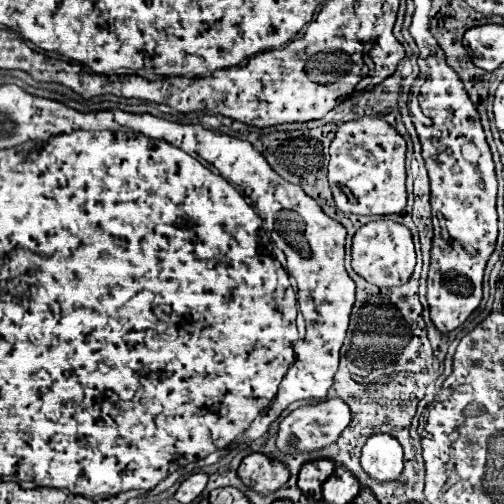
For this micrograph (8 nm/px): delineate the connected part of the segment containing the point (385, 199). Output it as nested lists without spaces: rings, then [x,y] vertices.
[[[358,118],[342,124],[330,144],[328,180],[340,210],[362,216],[398,214],[406,206],[406,142],[382,118]]]

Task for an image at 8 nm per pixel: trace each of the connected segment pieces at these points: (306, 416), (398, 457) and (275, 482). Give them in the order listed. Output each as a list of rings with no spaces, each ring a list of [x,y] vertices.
[[[340,398],[324,400],[318,404],[306,404],[296,410],[292,410],[282,422],[276,438],[276,448],[286,454],[302,454],[302,452],[312,452],[312,450],[322,450],[338,440],[342,430],[350,424],[350,410]]]
[[[374,434],[362,448],[360,464],[368,476],[380,482],[396,480],[402,472],[402,446],[388,434]]]
[[[250,454],[242,460],[238,468],[238,476],[248,488],[260,494],[272,494],[288,482],[290,472],[284,464],[264,454]]]

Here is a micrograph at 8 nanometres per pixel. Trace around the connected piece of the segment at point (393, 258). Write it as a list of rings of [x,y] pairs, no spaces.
[[[374,220],[364,224],[352,240],[352,268],[356,274],[360,274],[364,280],[368,280],[374,286],[380,288],[394,288],[402,286],[410,280],[416,266],[416,252],[412,234],[406,226],[394,222],[394,220]]]

